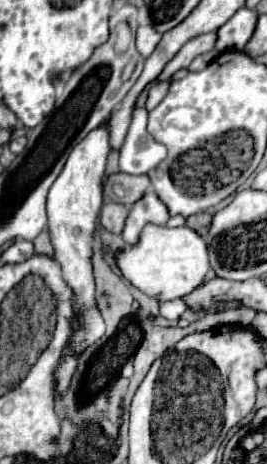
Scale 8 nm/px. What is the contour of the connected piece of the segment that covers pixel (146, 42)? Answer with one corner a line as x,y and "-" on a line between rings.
140,25
136,31
136,47
138,47
140,55
148,57
156,49
160,37
162,37
162,33
152,29
152,25

